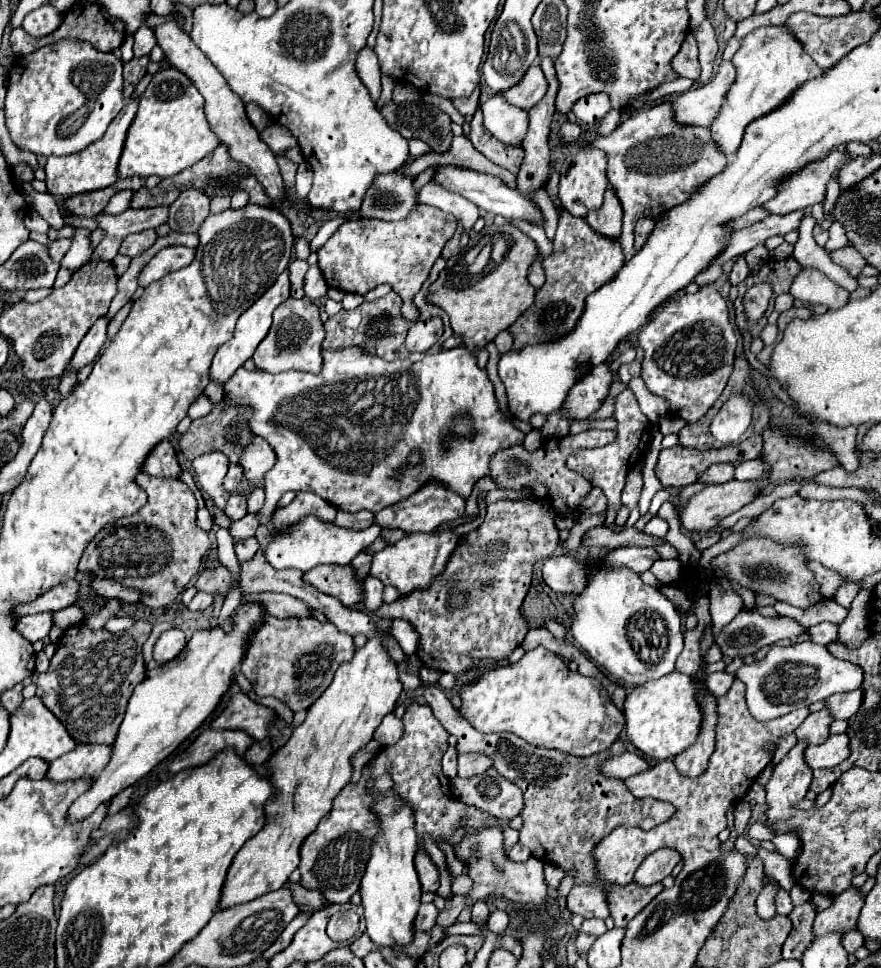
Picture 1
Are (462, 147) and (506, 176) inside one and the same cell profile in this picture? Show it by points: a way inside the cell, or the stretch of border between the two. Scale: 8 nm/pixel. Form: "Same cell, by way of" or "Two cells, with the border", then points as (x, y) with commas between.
Same cell, by way of (484, 164)

